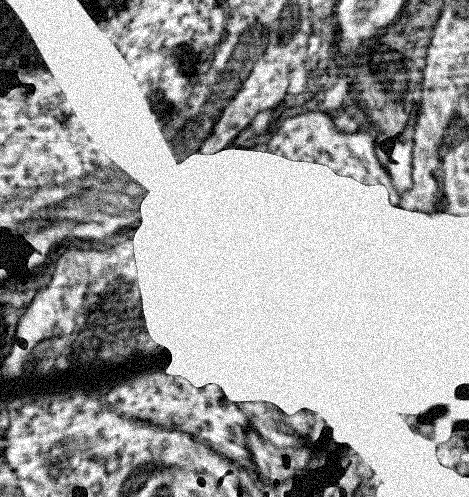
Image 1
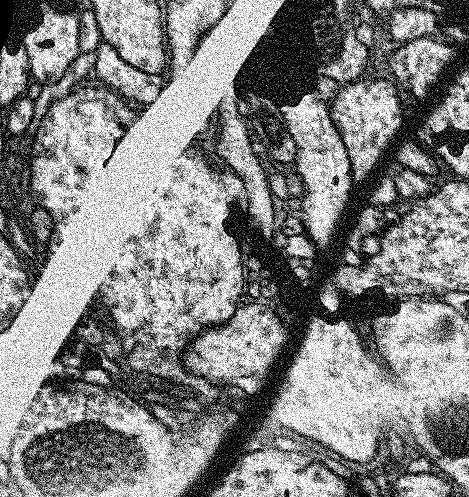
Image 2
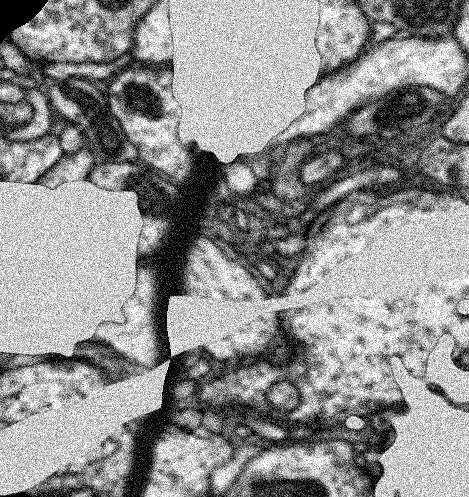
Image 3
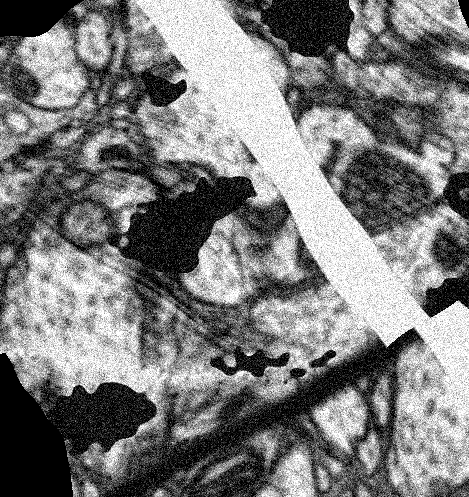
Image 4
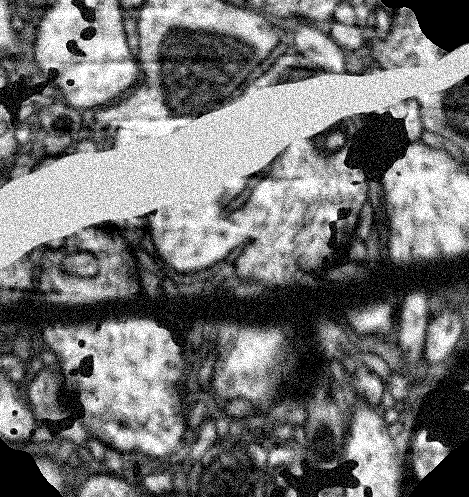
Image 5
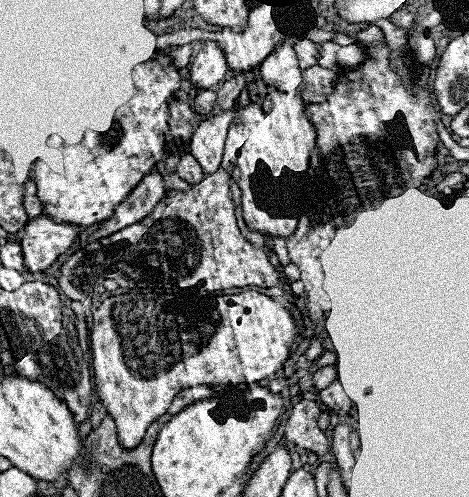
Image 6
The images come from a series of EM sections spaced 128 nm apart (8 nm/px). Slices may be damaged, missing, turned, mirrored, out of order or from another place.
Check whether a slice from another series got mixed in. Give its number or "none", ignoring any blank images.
1

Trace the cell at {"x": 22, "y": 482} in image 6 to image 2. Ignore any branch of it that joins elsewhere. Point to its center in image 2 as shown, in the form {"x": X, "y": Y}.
{"x": 426, "y": 492}

